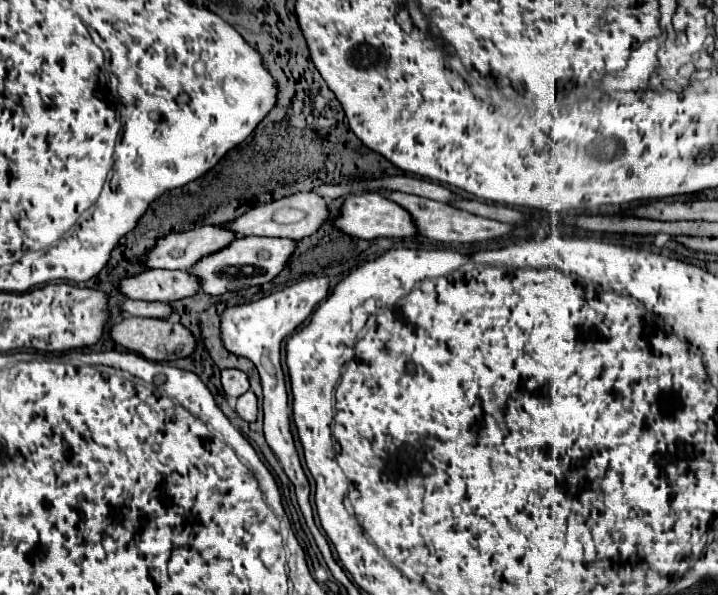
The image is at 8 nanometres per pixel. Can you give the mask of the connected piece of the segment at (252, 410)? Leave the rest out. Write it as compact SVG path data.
M252 391L244 393L242 397L238 397L238 401L236 401L236 413L238 413L244 421L248 421L248 423L256 421L258 407L256 407L256 395L254 395Z

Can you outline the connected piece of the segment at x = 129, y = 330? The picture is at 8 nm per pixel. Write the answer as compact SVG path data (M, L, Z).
M128 317L122 319L120 323L114 323L110 329L110 339L144 359L158 361L158 363L186 357L196 347L196 339L184 325L172 321L160 321L160 319L142 319L142 317Z

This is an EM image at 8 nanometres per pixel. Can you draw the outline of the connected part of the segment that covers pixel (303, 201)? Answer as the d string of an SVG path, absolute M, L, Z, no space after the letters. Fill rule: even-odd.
M296 193L292 197L284 197L280 201L272 201L266 205L252 207L242 217L224 223L224 229L230 229L236 237L288 237L288 239L302 239L312 235L320 225L324 225L330 219L328 213L328 201L316 193Z

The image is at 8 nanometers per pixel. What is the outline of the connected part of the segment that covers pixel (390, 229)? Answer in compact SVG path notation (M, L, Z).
M362 193L362 195L350 195L344 199L340 207L340 215L332 221L332 225L356 239L376 239L376 237L410 237L416 235L412 217L406 209L396 205L394 201L384 199L378 193Z

